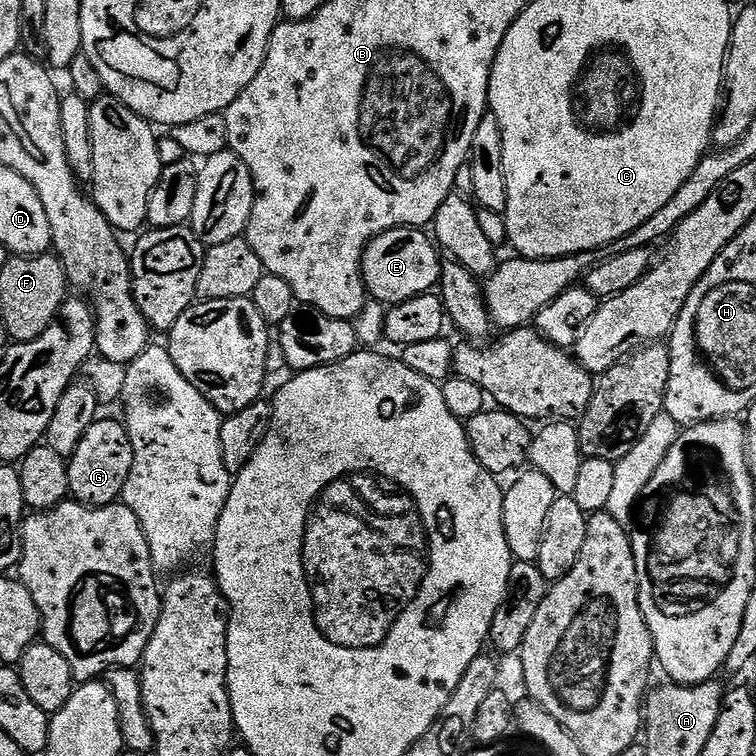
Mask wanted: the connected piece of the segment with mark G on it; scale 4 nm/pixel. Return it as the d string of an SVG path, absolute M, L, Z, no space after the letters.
M97 418L90 426L90 430L82 434L82 442L78 442L78 450L74 450L74 454L67 457L67 462L70 478L68 491L71 499L77 504L85 504L88 508L115 504L121 499L123 487L126 486L126 480L134 463L130 434L119 419L116 421Z

